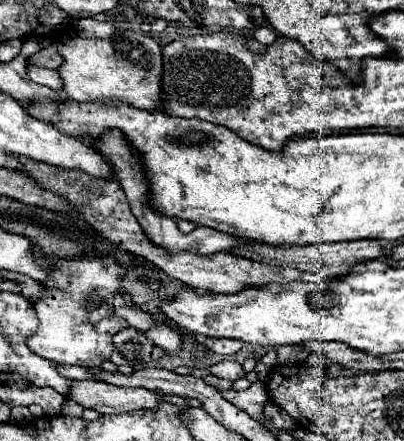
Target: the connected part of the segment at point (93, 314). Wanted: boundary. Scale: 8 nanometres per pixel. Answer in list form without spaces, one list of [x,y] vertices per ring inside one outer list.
[[[59,258],[45,282],[45,298],[35,302],[39,330],[27,340],[27,346],[37,356],[59,364],[99,368],[111,358],[115,332],[127,328],[127,322],[113,312],[115,292],[125,292],[119,286],[121,274],[123,268],[119,268],[113,258]]]

